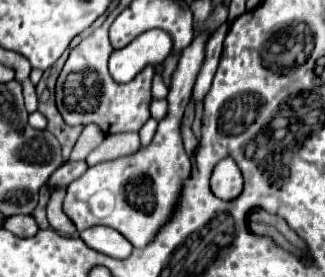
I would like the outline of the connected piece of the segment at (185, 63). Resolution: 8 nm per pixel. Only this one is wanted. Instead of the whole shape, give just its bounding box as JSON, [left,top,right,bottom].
[63,32,209,248]

